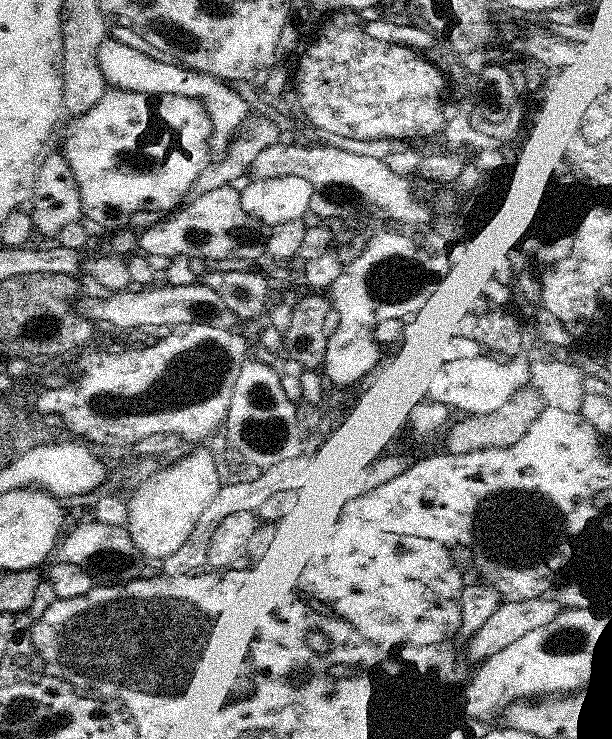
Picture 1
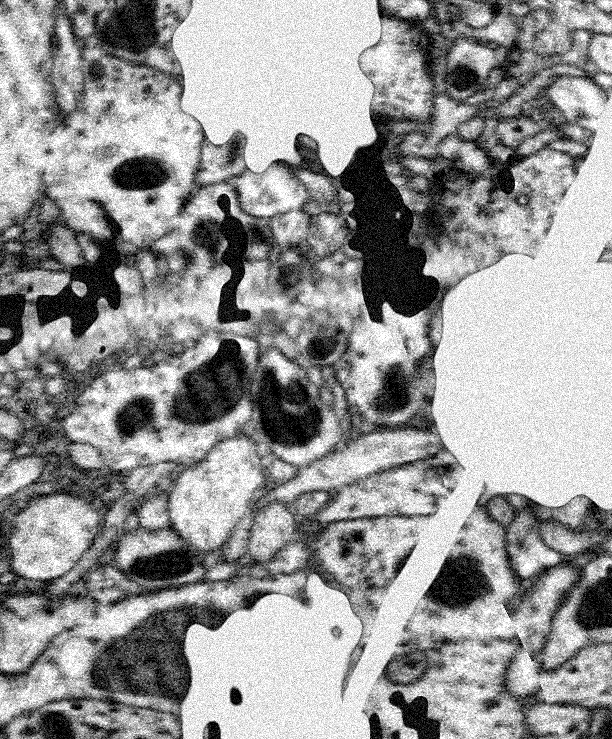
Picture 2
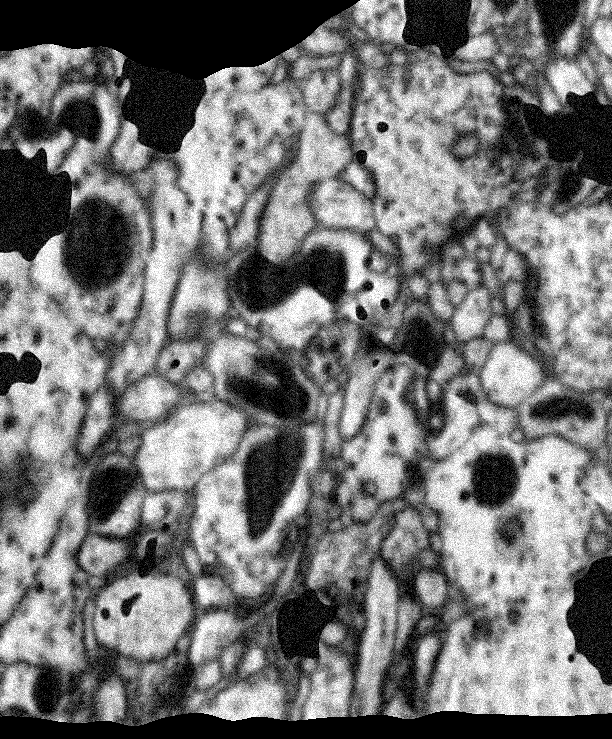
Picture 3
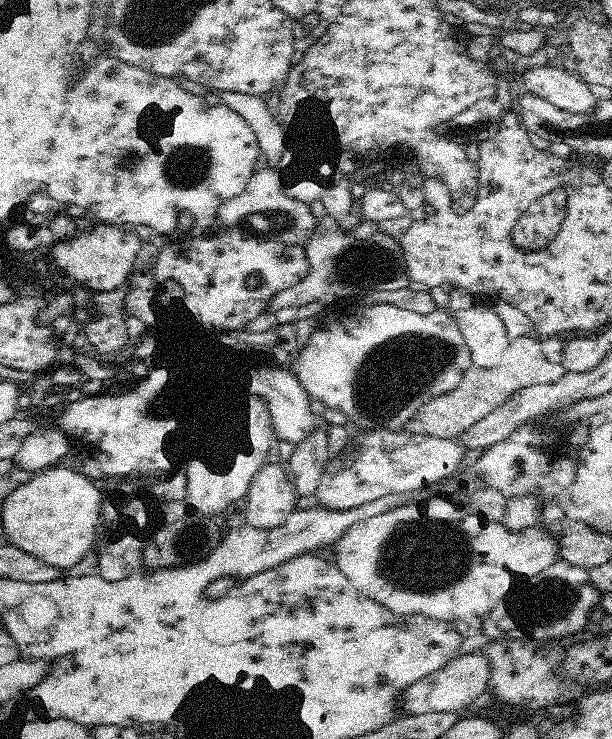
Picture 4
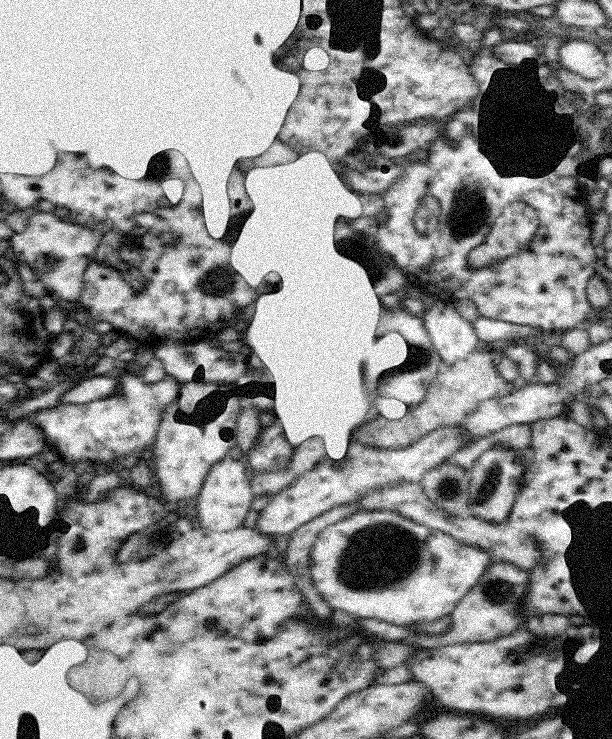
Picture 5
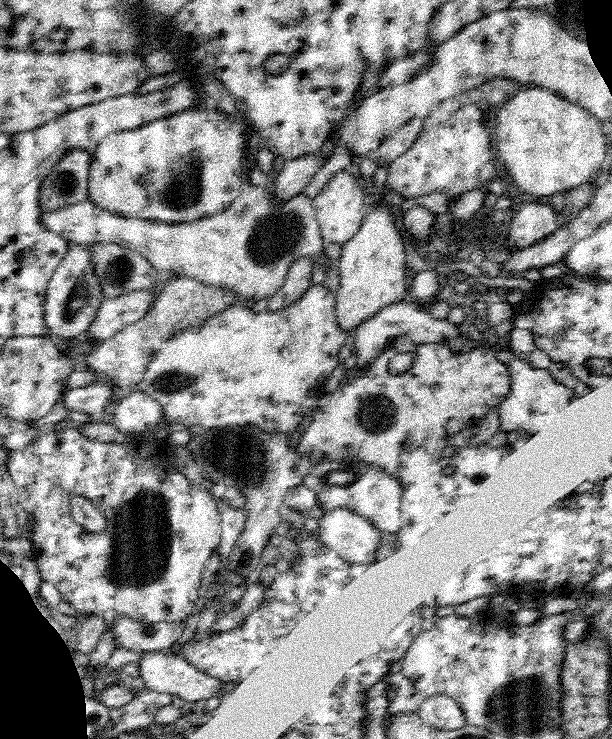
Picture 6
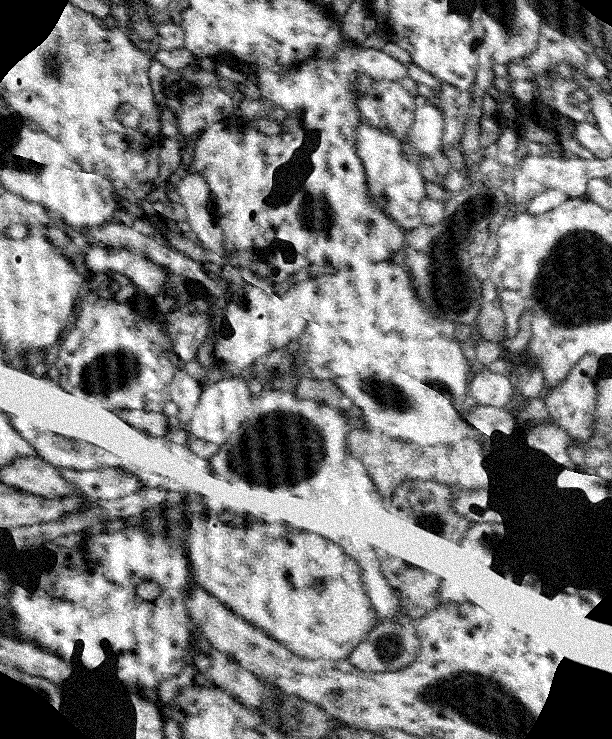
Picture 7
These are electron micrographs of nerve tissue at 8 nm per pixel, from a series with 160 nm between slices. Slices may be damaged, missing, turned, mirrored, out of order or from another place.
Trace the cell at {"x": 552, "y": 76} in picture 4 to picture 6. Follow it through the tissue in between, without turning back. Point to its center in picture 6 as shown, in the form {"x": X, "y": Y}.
{"x": 167, "y": 673}

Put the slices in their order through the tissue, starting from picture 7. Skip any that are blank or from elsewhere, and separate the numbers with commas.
7, 6, 5, 4, 3, 2, 1

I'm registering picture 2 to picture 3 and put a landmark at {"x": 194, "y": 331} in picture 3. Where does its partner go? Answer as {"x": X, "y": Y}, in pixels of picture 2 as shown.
{"x": 335, "y": 470}

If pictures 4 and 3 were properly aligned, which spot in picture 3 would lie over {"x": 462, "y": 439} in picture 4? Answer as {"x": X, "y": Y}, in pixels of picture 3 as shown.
{"x": 246, "y": 226}

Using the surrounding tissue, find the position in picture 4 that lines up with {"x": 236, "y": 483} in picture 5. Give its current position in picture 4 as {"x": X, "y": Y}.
{"x": 276, "y": 480}

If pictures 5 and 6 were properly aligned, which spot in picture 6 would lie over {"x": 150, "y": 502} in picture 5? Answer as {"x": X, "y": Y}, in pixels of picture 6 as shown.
{"x": 404, "y": 183}

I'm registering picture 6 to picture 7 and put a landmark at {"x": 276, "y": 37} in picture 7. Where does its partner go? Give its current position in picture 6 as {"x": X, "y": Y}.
{"x": 556, "y": 540}

